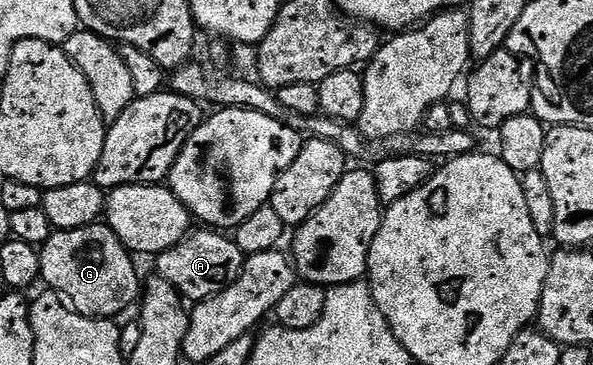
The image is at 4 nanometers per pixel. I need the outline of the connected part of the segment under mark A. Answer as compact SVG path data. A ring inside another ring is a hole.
M218 230L191 231L185 240L176 246L159 252L156 257L157 275L163 276L187 301L197 302L220 294L232 282L236 282L246 265L246 256L229 235Z

